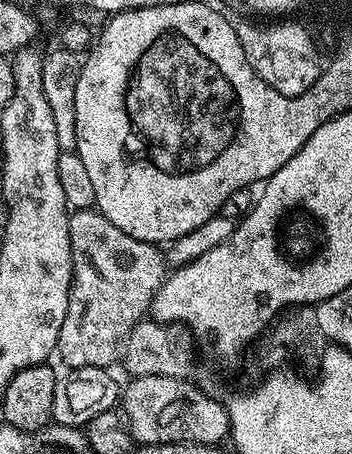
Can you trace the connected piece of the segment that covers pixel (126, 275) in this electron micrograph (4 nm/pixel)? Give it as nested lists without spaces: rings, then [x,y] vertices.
[[[81,208],[72,211],[69,215],[69,246],[71,247],[71,289],[69,290],[69,310],[65,310],[65,322],[61,322],[61,334],[59,335],[59,347],[57,356],[64,360],[67,368],[80,368],[81,366],[97,366],[98,368],[107,368],[111,363],[116,363],[117,357],[121,352],[121,345],[127,339],[127,335],[135,329],[135,325],[148,315],[153,298],[157,290],[162,286],[164,280],[169,275],[169,264],[165,259],[164,253],[158,247],[149,242],[141,242],[125,230],[117,230],[109,218],[105,218],[95,208]]]

